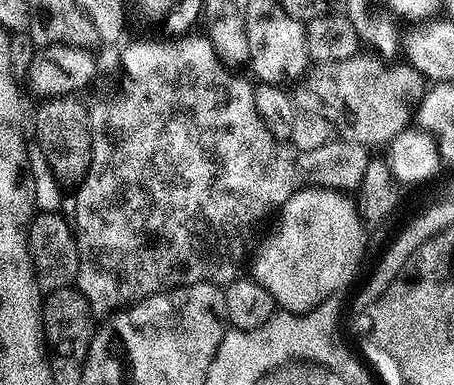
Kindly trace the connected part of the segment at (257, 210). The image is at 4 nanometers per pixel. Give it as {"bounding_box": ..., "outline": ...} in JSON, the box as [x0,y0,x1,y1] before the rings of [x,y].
{"bounding_box":[71,35,370,319],"outline":[[[177,35],[172,38],[174,41],[131,42],[121,53],[121,63],[129,72],[125,93],[119,94],[114,101],[103,101],[89,109],[91,167],[80,185],[76,186],[77,198],[73,201],[74,214],[72,213],[71,224],[73,233],[77,236],[79,251],[79,271],[75,288],[87,299],[94,318],[97,319],[108,318],[122,307],[141,301],[152,293],[160,293],[166,287],[176,287],[194,281],[210,281],[212,285],[222,287],[230,285],[242,272],[241,260],[245,257],[245,248],[249,245],[249,236],[252,235],[257,221],[263,220],[264,217],[272,218],[281,206],[303,188],[336,187],[342,191],[349,191],[352,190],[352,185],[360,186],[370,172],[370,150],[359,143],[334,139],[331,143],[318,147],[316,151],[299,151],[287,141],[274,139],[271,131],[263,127],[259,111],[255,111],[254,82],[248,76],[237,77],[241,75],[223,64],[215,55],[215,47],[211,47],[208,37],[189,36]]]}

